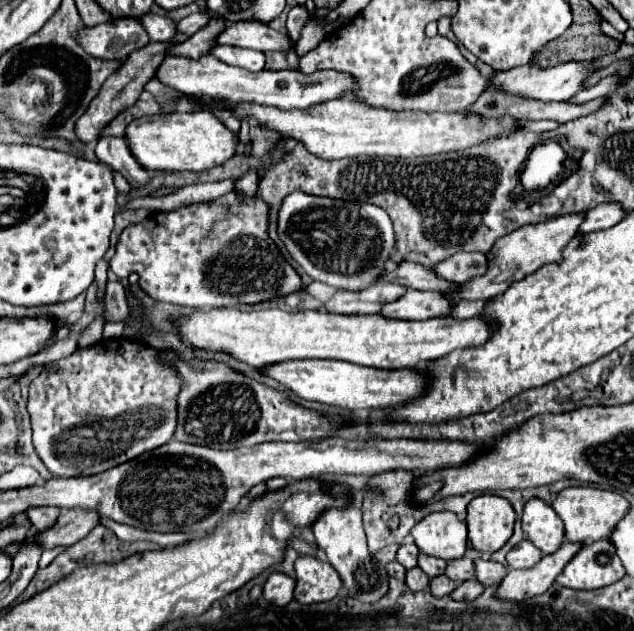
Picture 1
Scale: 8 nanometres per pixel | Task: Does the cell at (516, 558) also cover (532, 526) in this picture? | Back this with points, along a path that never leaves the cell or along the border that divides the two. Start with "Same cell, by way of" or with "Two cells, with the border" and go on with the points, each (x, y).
Two cells, with the border (525, 537), (531, 540), (544, 555)

